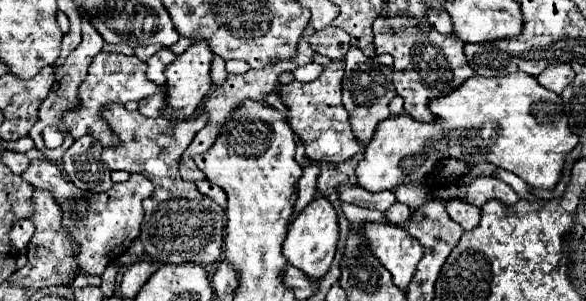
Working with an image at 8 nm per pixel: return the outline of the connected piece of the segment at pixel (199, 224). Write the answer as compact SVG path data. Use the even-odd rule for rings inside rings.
M109 105L109 109L105 109L105 119L123 141L119 149L103 149L103 161L109 169L141 173L155 185L153 195L143 201L145 217L141 223L139 241L143 243L145 253L159 263L171 265L207 265L217 261L223 247L225 209L213 199L201 195L195 183L183 181L179 173L179 157L189 147L197 131L207 125L209 115L201 111L197 117L183 121L173 121L167 117L147 119L139 111L129 113L123 105Z

